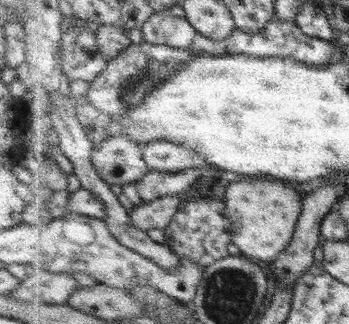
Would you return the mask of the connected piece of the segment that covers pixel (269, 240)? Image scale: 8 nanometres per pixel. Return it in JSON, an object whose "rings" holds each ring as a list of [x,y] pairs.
{"rings":[[[248,177],[236,183],[230,183],[224,195],[228,215],[236,229],[236,245],[241,255],[254,257],[262,261],[274,261],[288,247],[294,237],[298,217],[302,213],[300,195],[276,179],[266,177]]]}

